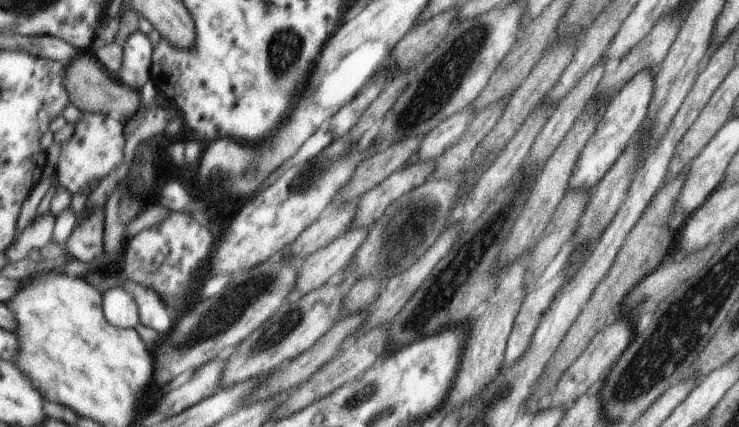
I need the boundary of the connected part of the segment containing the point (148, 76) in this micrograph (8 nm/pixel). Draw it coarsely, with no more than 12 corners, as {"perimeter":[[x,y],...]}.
{"perimeter":[[138,29],[115,77],[140,92],[154,80],[154,44]]}

